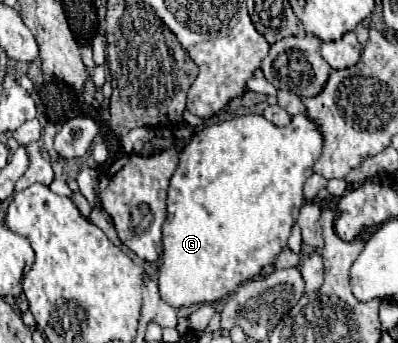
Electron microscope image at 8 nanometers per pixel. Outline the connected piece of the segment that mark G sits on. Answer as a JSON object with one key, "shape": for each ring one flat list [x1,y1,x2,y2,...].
{"shape":[[306,113,294,115,292,121,288,125,284,125,284,127,276,127,274,123,270,123,268,119,264,119,262,115,244,115,244,117,238,117,238,119,206,125,202,131,198,131,192,137,192,141,182,149,180,161,178,161,178,169,174,171,174,175,170,179,170,187,168,187,168,201,166,201,166,205,168,205,168,217,166,217,166,223,162,227,164,263,162,263,160,271,158,271,160,297,168,305,172,305,172,307,182,307,182,305,192,305,192,303,214,303,214,301,226,297,228,293,232,293,242,281,248,281,248,279,260,275,260,271,266,265,270,265,280,251,288,249,286,241,288,241,290,229,292,229,292,225,298,219,300,207,304,205,302,187,304,187,306,179,314,173,312,165,320,157,322,145,324,145,324,135,320,131,320,125,314,119,310,119]]}

